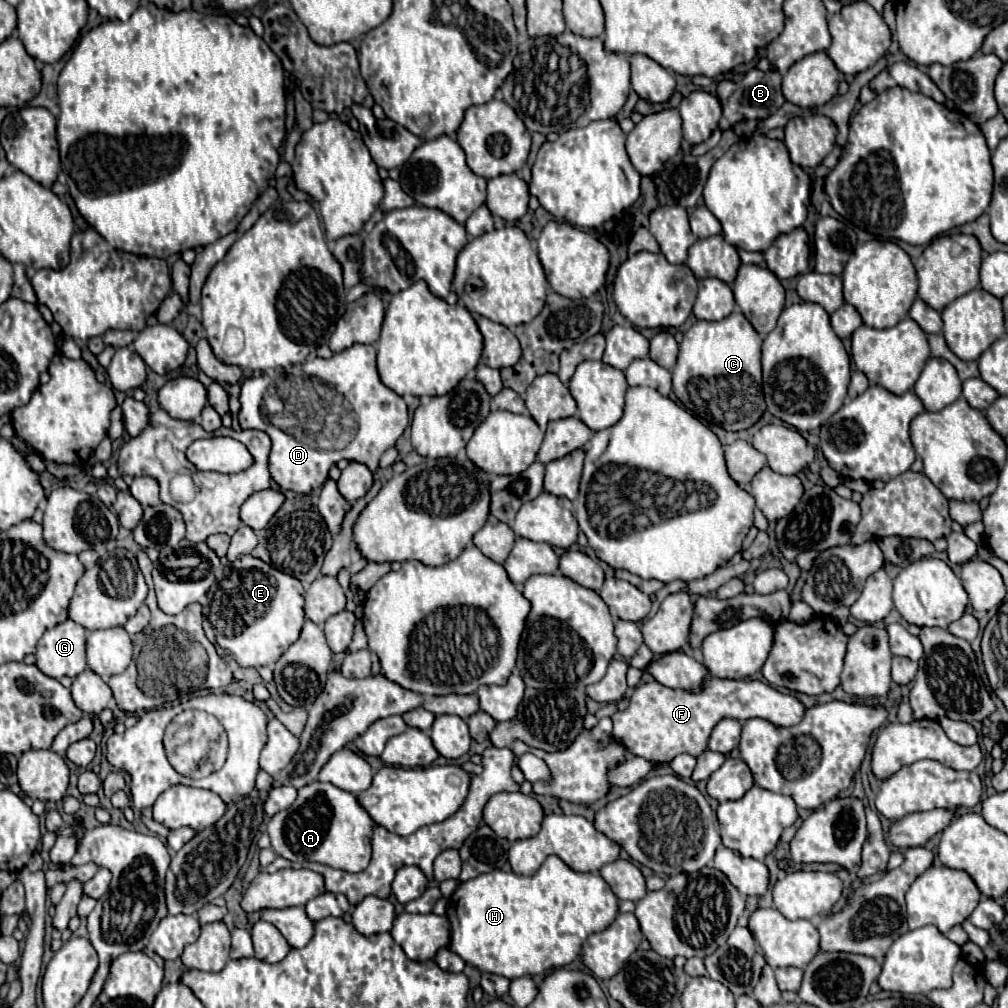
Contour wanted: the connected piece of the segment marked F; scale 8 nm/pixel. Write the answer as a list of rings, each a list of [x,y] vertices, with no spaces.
[[[705,677],[699,693],[685,689],[669,689],[653,681],[639,685],[629,699],[629,707],[611,717],[613,719],[611,739],[623,743],[631,755],[639,755],[655,763],[655,767],[667,767],[679,753],[693,751],[693,755],[701,755],[707,749],[713,727],[725,717],[737,721],[759,717],[771,721],[777,727],[793,727],[801,721],[803,713],[805,707],[801,705],[799,699],[783,695],[761,681],[751,679],[729,681],[729,679]]]

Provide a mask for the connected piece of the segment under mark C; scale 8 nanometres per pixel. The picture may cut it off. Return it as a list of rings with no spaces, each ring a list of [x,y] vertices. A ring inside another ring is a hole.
[[[733,311],[727,319],[715,323],[697,321],[685,331],[679,345],[679,357],[673,369],[673,393],[685,405],[685,409],[689,409],[701,421],[717,423],[725,431],[749,429],[763,417],[767,409],[761,391],[761,343],[761,337],[751,323],[747,323],[741,311]]]

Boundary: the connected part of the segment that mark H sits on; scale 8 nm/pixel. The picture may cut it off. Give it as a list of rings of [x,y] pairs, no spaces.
[[[551,855],[531,877],[491,871],[469,879],[451,895],[449,949],[479,971],[507,979],[543,975],[575,961],[587,935],[605,931],[619,913],[619,899],[595,873],[571,871]]]

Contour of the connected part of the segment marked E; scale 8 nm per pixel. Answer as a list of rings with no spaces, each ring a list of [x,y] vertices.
[[[241,555],[231,563],[229,573],[213,591],[207,611],[207,635],[241,667],[273,667],[273,663],[299,639],[305,621],[303,597],[305,589],[299,579],[277,571],[261,559]]]

